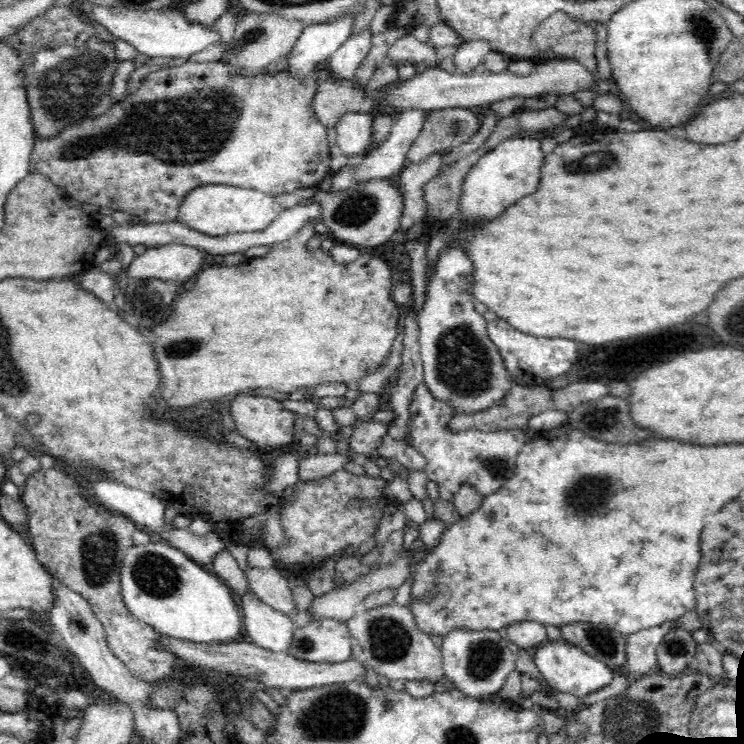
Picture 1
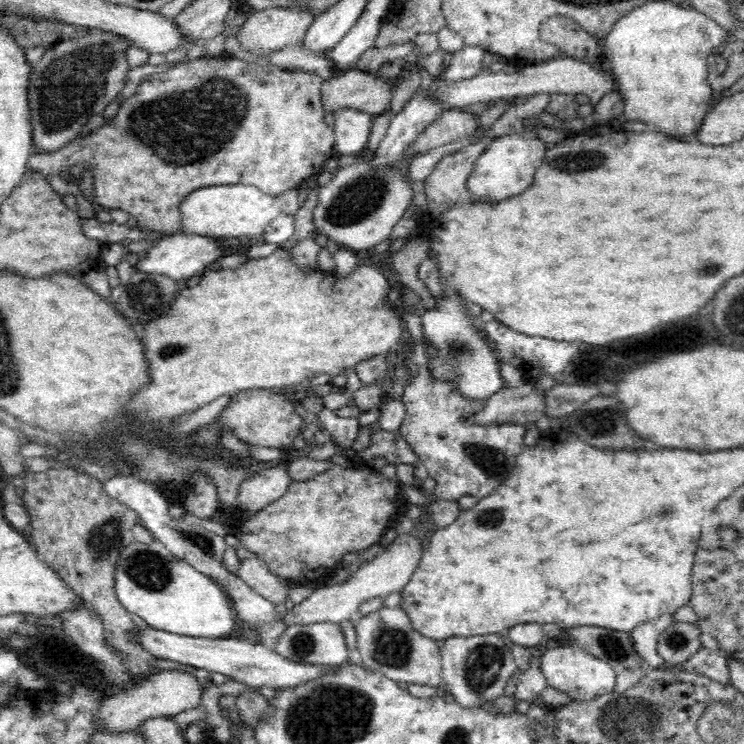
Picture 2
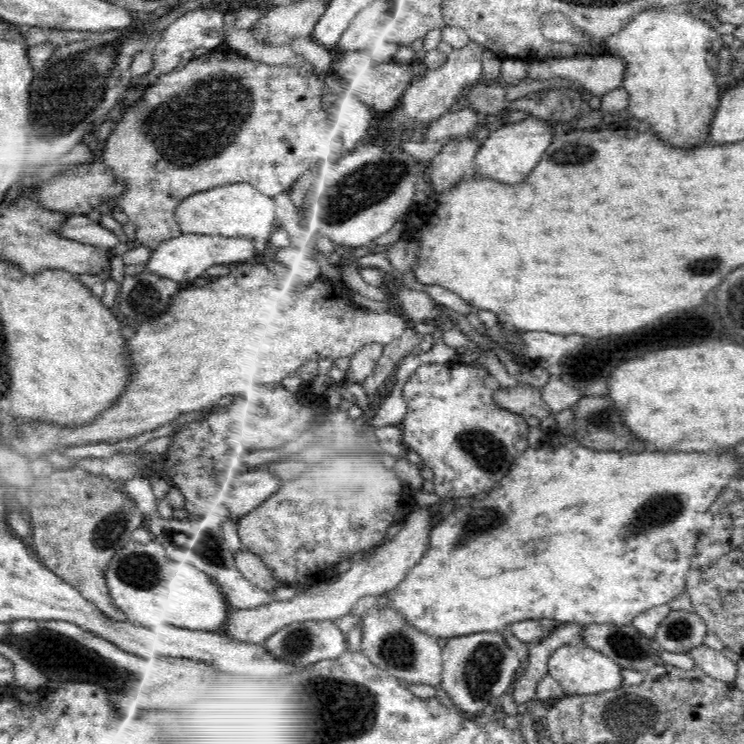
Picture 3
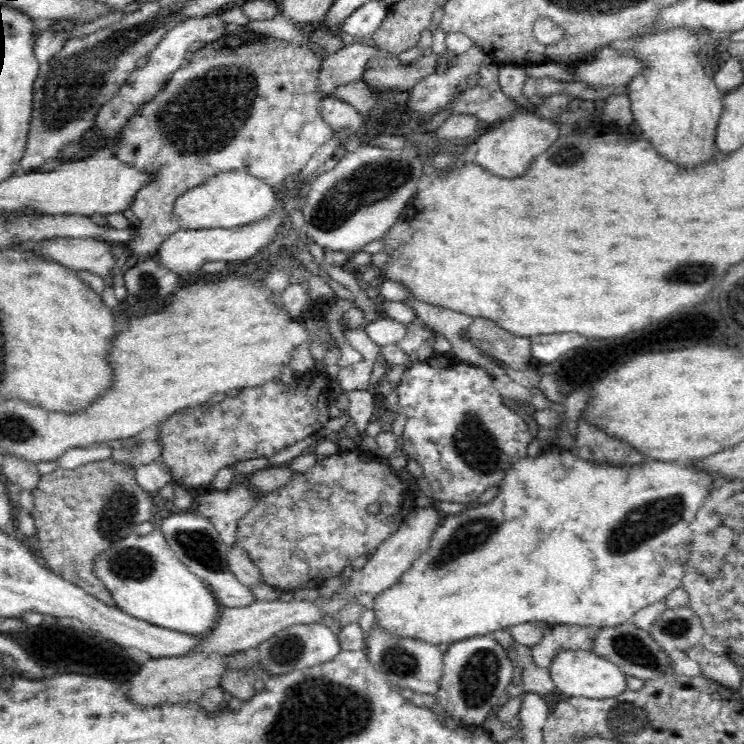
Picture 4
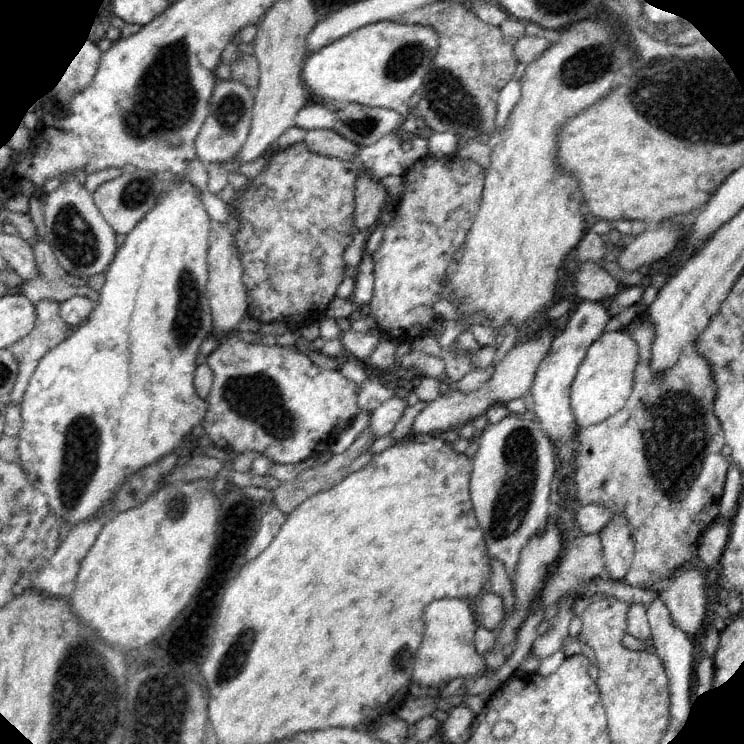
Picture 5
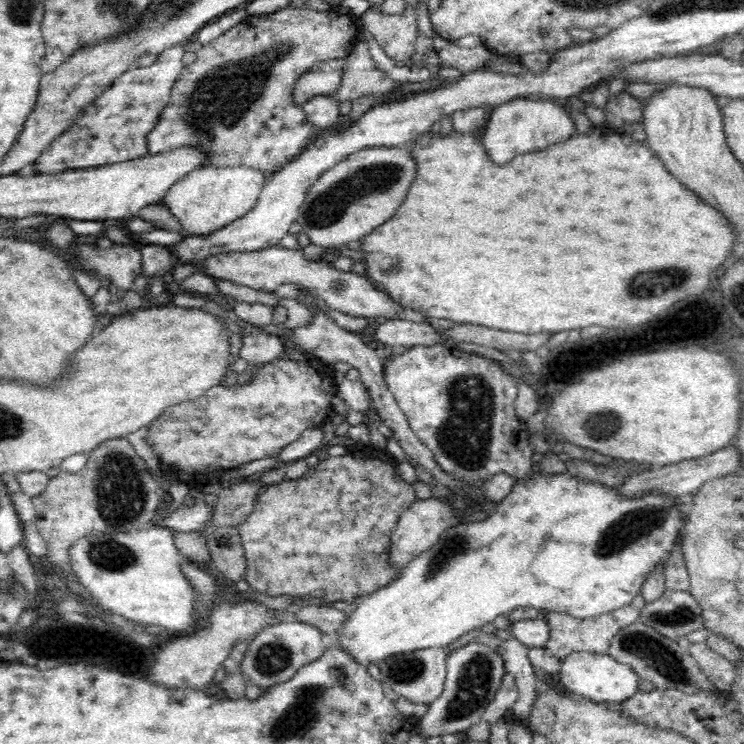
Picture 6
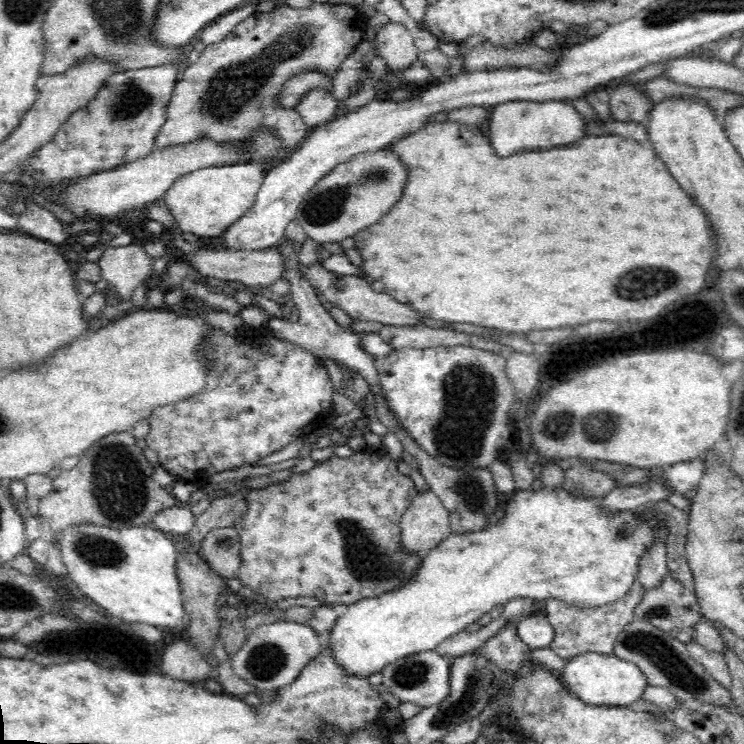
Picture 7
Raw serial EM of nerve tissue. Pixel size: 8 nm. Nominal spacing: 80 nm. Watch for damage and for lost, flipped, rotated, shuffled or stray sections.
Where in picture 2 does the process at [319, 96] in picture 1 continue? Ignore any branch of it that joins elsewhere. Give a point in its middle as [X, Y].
[366, 93]

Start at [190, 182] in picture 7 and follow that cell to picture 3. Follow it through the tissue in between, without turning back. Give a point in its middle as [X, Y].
[233, 210]

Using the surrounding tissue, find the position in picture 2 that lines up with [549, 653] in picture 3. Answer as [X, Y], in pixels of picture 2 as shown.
[547, 657]

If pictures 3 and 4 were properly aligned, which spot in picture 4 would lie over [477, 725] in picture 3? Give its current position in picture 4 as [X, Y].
[475, 729]

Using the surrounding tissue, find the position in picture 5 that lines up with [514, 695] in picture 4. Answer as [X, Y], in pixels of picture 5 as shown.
[39, 255]

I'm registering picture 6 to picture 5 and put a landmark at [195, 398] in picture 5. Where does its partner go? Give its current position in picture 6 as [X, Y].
[512, 484]

